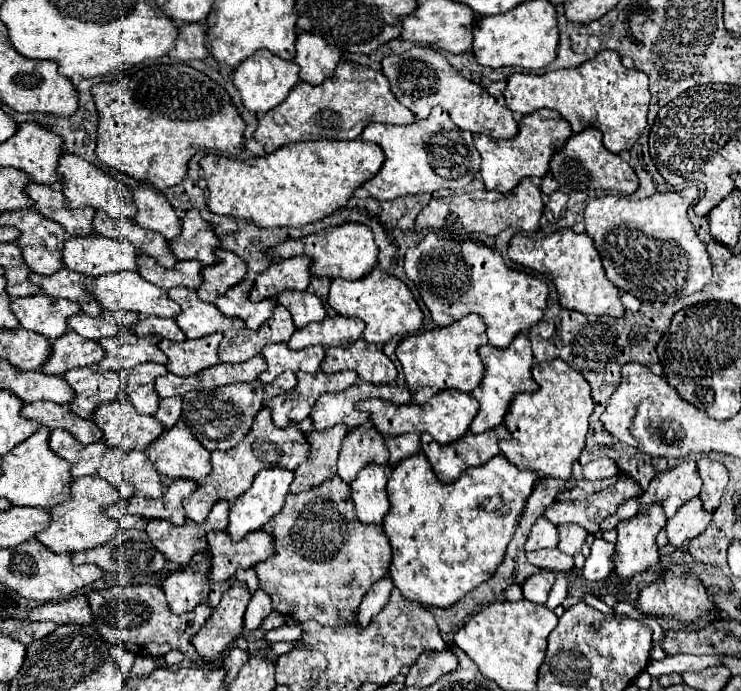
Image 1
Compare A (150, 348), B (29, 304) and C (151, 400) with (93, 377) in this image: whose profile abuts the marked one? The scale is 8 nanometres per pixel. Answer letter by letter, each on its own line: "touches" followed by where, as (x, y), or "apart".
A: touches (107, 370)
B: apart
C: touches (125, 382)

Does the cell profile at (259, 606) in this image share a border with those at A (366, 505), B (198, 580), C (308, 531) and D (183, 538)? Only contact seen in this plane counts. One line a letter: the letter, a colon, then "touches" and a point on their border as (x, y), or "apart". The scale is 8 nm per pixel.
A: apart
B: apart
C: touches (268, 597)
D: apart

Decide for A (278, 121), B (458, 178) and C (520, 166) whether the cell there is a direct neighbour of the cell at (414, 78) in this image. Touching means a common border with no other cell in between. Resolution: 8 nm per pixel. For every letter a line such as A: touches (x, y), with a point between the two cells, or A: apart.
A: touches (396, 97)
B: touches (449, 117)
C: touches (499, 138)

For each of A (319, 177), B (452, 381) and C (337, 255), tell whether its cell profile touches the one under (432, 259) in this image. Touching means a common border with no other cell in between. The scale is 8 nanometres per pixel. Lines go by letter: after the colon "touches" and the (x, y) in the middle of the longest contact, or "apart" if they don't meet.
A: apart
B: touches (467, 315)
C: apart

